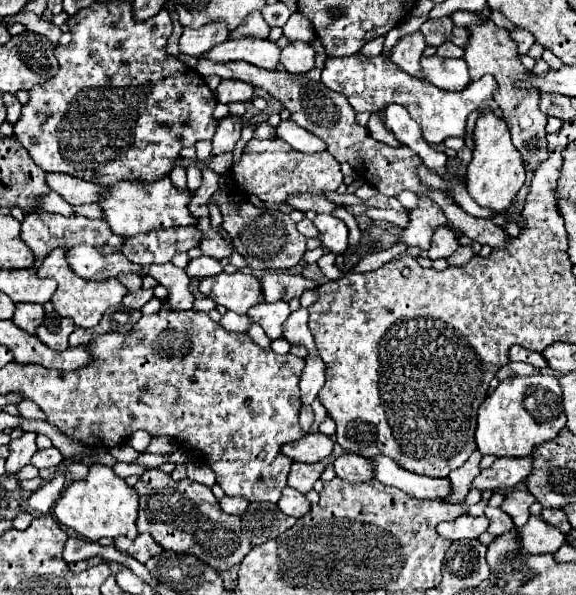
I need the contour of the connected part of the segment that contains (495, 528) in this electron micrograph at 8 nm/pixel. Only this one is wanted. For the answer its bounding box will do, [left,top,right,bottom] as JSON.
[485,506,515,536]

